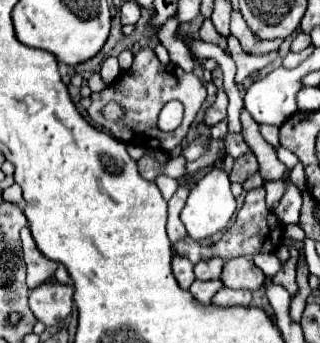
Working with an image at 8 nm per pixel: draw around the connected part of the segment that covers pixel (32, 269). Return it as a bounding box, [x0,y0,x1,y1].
[21,228,57,290]

